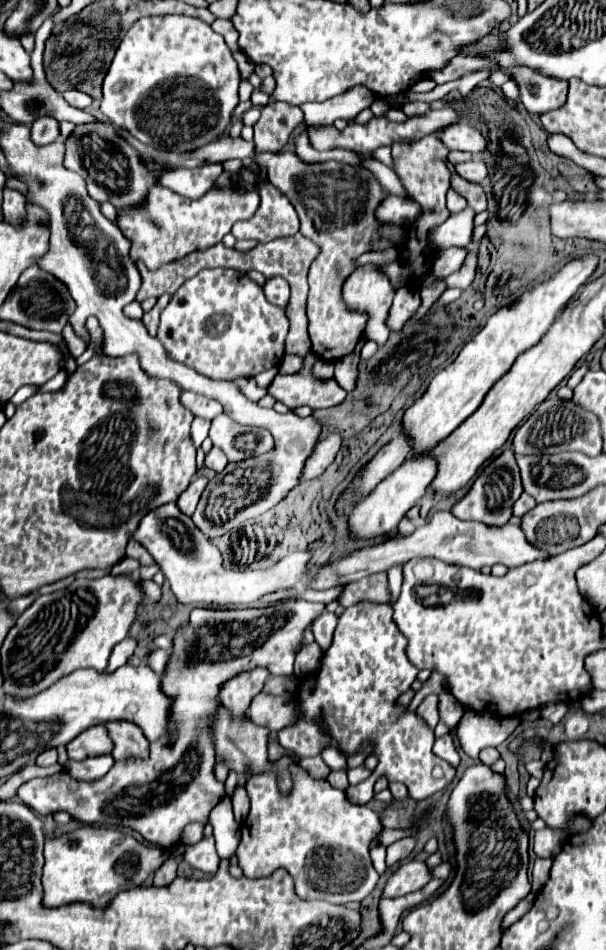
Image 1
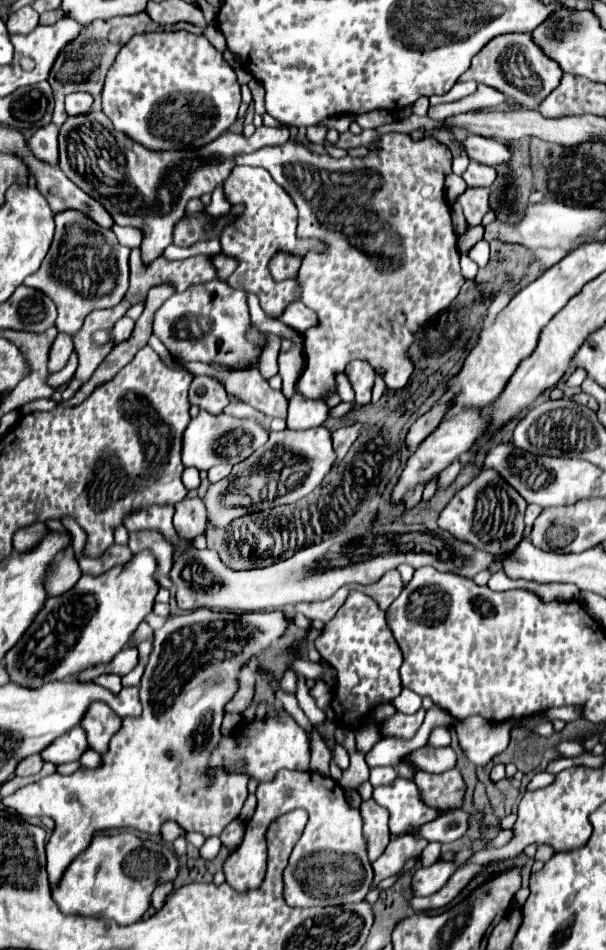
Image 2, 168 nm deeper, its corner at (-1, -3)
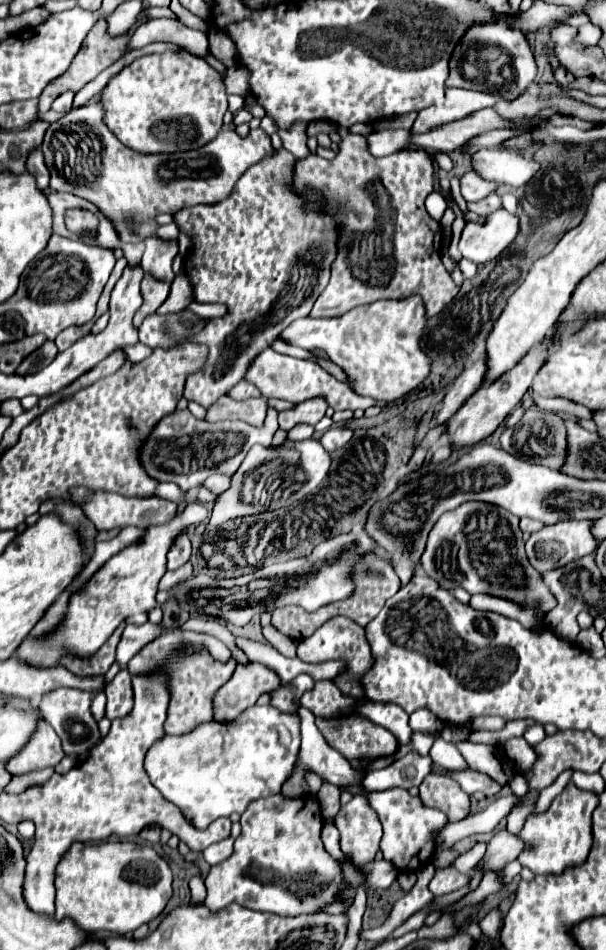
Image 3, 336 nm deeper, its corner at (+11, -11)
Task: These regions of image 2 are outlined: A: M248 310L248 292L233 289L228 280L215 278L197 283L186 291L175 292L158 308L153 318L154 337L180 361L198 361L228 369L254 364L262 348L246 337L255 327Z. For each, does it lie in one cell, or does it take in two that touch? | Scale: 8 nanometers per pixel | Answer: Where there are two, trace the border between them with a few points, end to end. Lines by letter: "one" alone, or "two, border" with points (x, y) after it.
A: one

